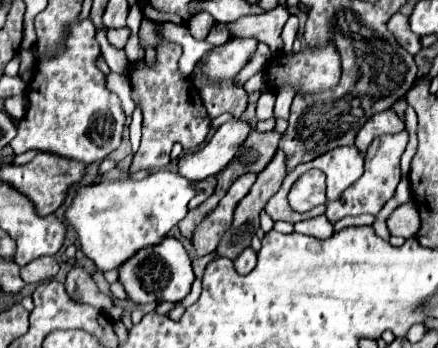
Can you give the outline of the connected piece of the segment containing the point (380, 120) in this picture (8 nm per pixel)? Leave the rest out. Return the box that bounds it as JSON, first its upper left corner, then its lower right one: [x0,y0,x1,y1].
[356,108,404,154]

